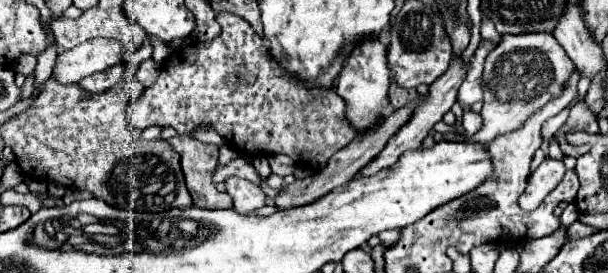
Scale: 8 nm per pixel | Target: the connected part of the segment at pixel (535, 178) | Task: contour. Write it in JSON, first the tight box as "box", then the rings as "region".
{"box":[518,157,566,211],"region":[[[546,157],[544,163],[540,163],[540,167],[530,175],[528,187],[518,201],[520,207],[528,211],[536,209],[544,201],[544,197],[560,183],[564,173],[566,173],[566,167],[562,161]]]}

